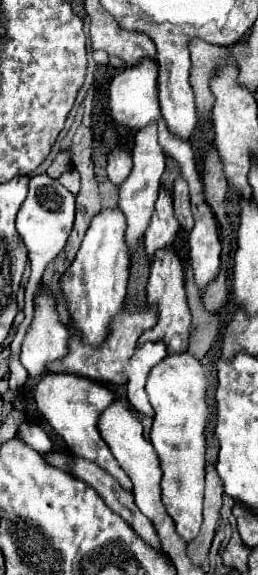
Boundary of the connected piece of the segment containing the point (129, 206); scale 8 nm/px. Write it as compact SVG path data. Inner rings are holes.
M149 122L147 126L143 126L135 134L135 144L133 144L131 156L133 156L131 174L119 186L119 208L123 210L123 214L127 218L129 250L135 252L141 236L145 234L145 228L149 226L149 220L151 220L151 214L153 214L153 204L155 204L157 194L159 194L159 180L161 180L161 174L165 170L165 156L163 156L159 142L157 142L157 122Z

